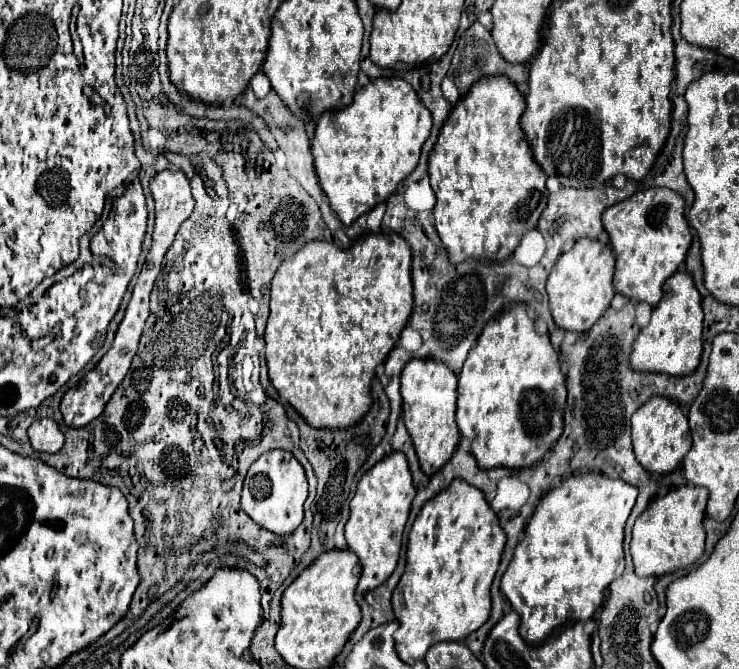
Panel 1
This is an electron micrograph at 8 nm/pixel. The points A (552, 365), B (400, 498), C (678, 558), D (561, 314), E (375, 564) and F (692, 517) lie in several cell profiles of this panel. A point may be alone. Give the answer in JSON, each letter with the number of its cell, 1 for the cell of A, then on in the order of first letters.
{"A":1,"B":2,"C":3,"D":4,"E":2,"F":3}

